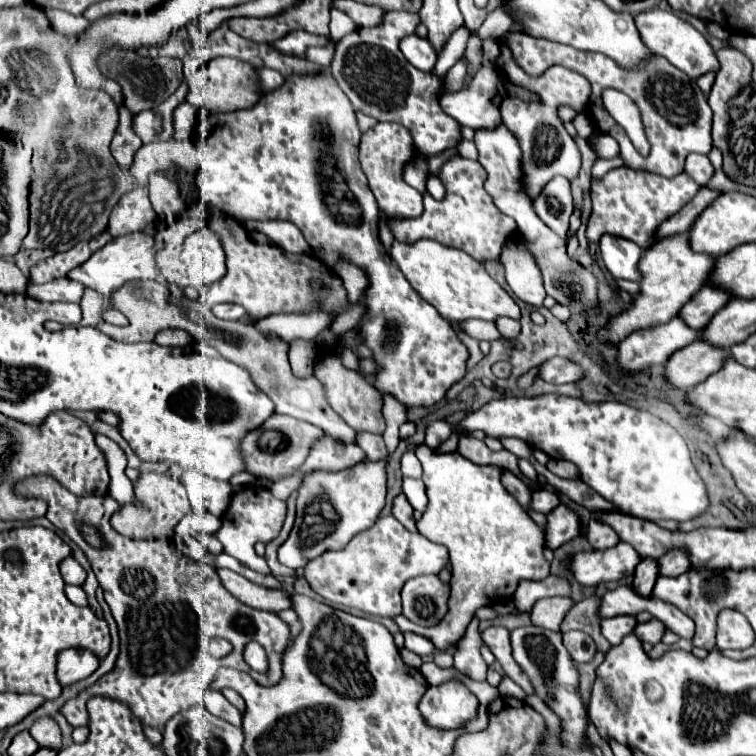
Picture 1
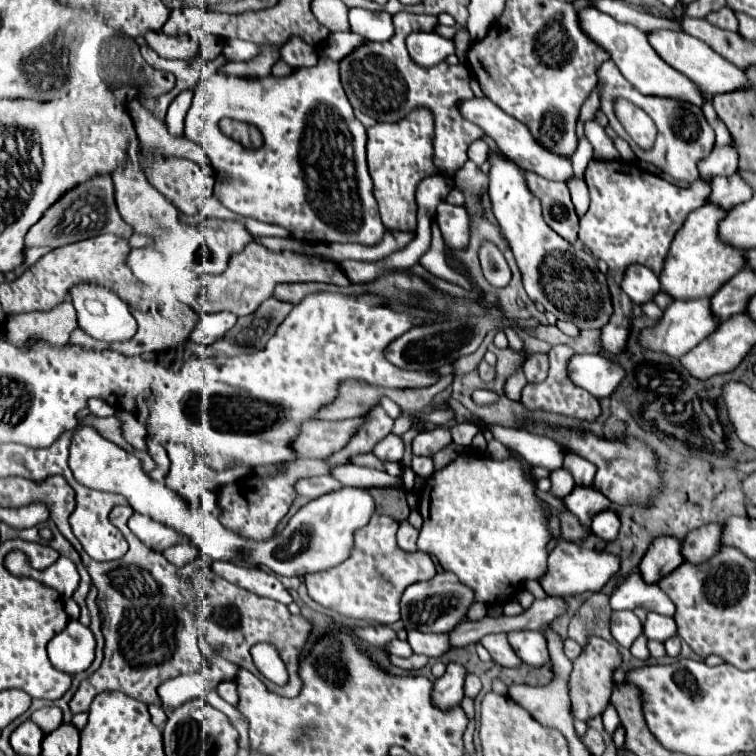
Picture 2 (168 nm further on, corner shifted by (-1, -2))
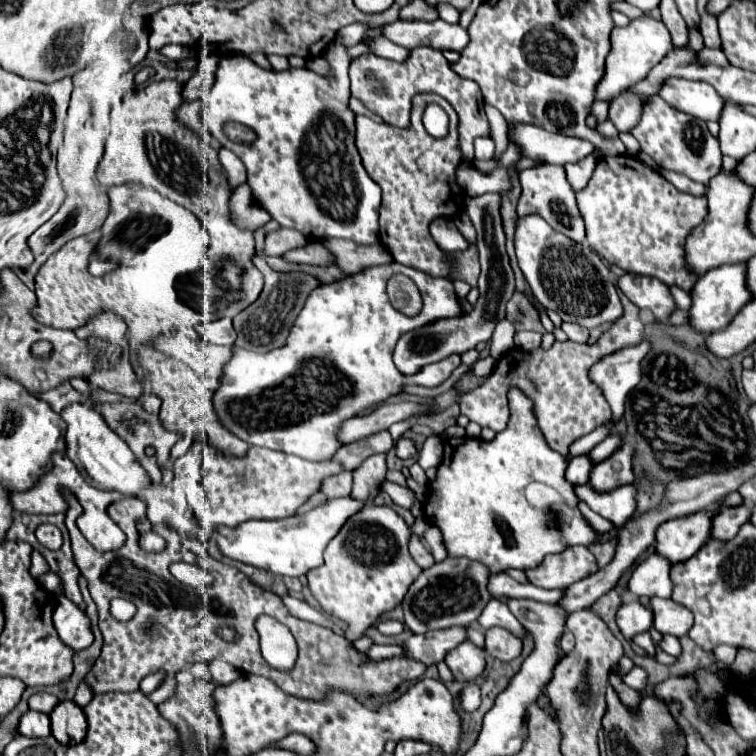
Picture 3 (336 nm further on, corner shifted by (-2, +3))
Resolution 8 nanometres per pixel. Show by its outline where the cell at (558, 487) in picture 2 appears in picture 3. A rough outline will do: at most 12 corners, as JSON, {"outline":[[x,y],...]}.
{"outline":[[587,454],[569,460],[567,480],[587,484],[593,462]]}

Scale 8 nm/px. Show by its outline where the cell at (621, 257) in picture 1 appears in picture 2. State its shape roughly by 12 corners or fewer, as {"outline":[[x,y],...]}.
{"outline":[[630,265],[622,291],[636,303],[646,303],[660,291],[654,271]]}

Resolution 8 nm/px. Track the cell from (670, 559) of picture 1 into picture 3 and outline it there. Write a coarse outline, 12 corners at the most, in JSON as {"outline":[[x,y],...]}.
{"outline":[[747,504],[721,510],[713,518],[711,538],[735,538],[751,518]]}

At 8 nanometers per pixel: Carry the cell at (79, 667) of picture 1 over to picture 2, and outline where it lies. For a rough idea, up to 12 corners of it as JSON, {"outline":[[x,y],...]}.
{"outline":[[70,621],[48,643],[58,671],[78,675],[94,661],[96,639]]}

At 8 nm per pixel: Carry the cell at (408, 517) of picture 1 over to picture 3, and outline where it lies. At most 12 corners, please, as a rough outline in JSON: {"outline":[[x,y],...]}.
{"outline":[[417,536],[409,542],[409,552],[421,568],[435,564]]}

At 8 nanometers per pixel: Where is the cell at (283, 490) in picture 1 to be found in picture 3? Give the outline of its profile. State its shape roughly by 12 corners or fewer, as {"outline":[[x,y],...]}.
{"outline":[[351,472],[323,480],[321,492],[329,498],[351,494]]}

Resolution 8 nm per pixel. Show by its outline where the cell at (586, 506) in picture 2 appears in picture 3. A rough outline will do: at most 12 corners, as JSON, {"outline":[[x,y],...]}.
{"outline":[[623,444],[593,466],[591,486],[615,490],[633,484],[635,448]]}

